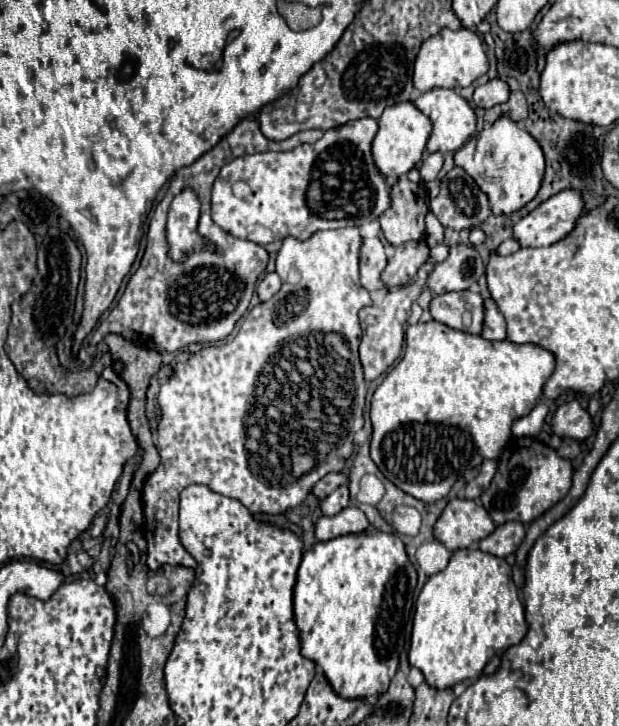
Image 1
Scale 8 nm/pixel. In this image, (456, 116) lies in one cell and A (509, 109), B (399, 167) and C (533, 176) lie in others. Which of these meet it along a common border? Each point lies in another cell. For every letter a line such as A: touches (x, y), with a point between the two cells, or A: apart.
A: apart
B: touches (430, 122)
C: touches (466, 141)

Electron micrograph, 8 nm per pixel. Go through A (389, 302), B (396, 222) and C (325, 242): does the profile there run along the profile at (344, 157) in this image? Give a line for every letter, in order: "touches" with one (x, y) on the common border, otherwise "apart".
A: apart
B: touches (390, 202)
C: touches (318, 231)

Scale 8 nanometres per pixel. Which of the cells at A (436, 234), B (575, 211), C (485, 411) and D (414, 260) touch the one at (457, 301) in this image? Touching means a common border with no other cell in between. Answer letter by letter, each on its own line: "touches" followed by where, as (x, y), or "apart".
A: apart
B: apart
C: touches (455, 328)
D: apart

